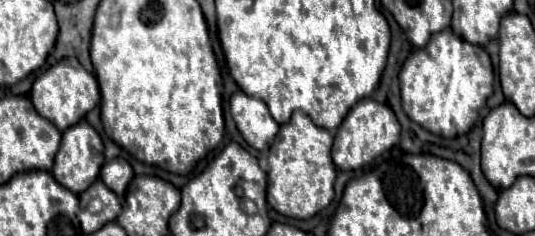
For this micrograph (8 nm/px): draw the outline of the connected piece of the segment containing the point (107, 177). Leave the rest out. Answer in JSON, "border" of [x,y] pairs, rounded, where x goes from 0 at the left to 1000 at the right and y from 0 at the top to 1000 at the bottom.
{"border":[[[217,665],[209,682],[198,682],[191,699],[191,725],[187,725],[187,758],[198,775],[198,792],[206,792],[221,835],[232,826],[236,809],[236,784],[243,775],[247,758],[247,708],[236,674],[228,665]]]}

